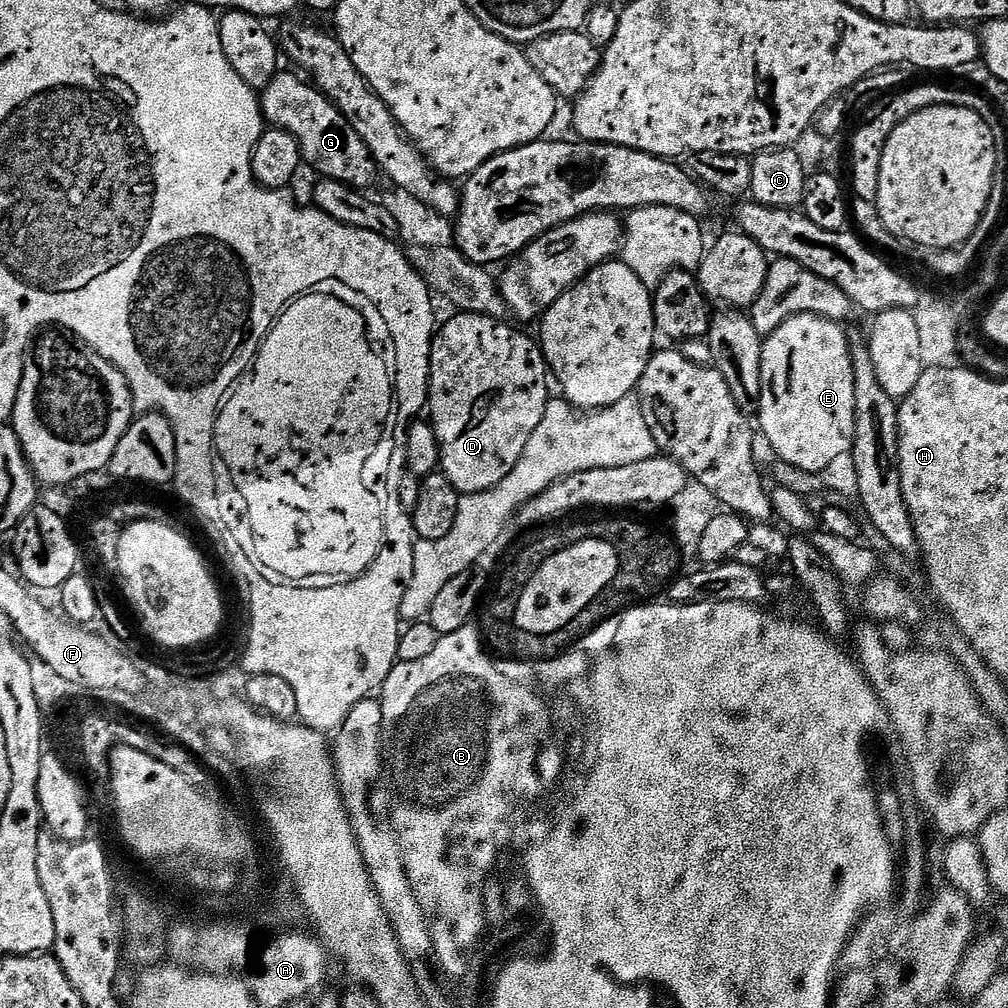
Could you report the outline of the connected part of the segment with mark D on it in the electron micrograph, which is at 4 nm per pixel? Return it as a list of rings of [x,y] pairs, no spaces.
[[[478,313],[453,315],[445,324],[443,321],[439,325],[432,337],[426,412],[432,415],[430,423],[440,447],[439,471],[462,494],[485,492],[498,486],[498,482],[514,470],[518,458],[522,458],[522,450],[526,450],[526,442],[530,442],[530,434],[538,422],[542,422],[542,414],[546,414],[550,399],[550,369],[539,343],[526,333],[511,328],[508,322]]]

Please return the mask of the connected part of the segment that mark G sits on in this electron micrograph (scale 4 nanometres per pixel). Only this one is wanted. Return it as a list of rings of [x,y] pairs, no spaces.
[[[277,71],[275,78],[262,89],[259,102],[265,121],[271,127],[294,134],[303,163],[321,172],[321,177],[336,180],[353,189],[368,190],[378,177],[378,169],[370,150],[366,150],[366,142],[354,134],[354,126],[346,122],[346,118],[319,88],[307,79],[299,80],[295,71],[284,71]]]

